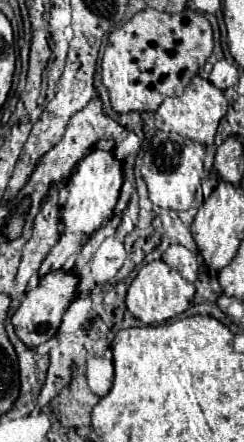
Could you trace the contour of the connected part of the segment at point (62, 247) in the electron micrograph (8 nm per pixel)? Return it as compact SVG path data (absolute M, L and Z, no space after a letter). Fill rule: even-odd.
M64 235L64 237L60 237L60 241L52 247L52 251L48 253L48 257L42 261L42 265L38 269L38 275L44 277L50 271L62 269L62 265L66 263L66 259L72 257L76 251L80 251L82 243L84 243L84 239L80 235Z

